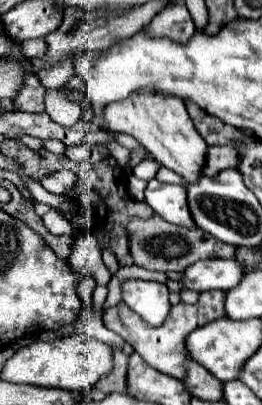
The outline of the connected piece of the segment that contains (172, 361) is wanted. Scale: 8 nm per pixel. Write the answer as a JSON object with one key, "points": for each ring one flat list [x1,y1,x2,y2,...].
{"points":[[212,290,212,292,202,292,202,294,200,294,200,300,198,300,194,306,188,306,188,304,184,304,184,302,172,306,168,318,166,318,164,324,158,326,158,328,148,326,148,324,146,324,136,312,132,312,124,302,120,302,120,304,114,306,114,308,108,308,108,310,104,312,102,320,104,320,104,326,106,326,108,330,120,334,120,336,130,344,130,346,144,358,144,362,146,362,148,366,152,366,152,368,156,368,156,370,168,374,168,376,184,378,184,360,188,360,186,348,184,348,186,336,188,336,192,330,196,330,196,328,200,328,200,326,204,326,204,324,208,324,208,322,212,322,212,320,218,320,218,318,222,318,222,316,226,316,226,314,224,314,224,292]]}

